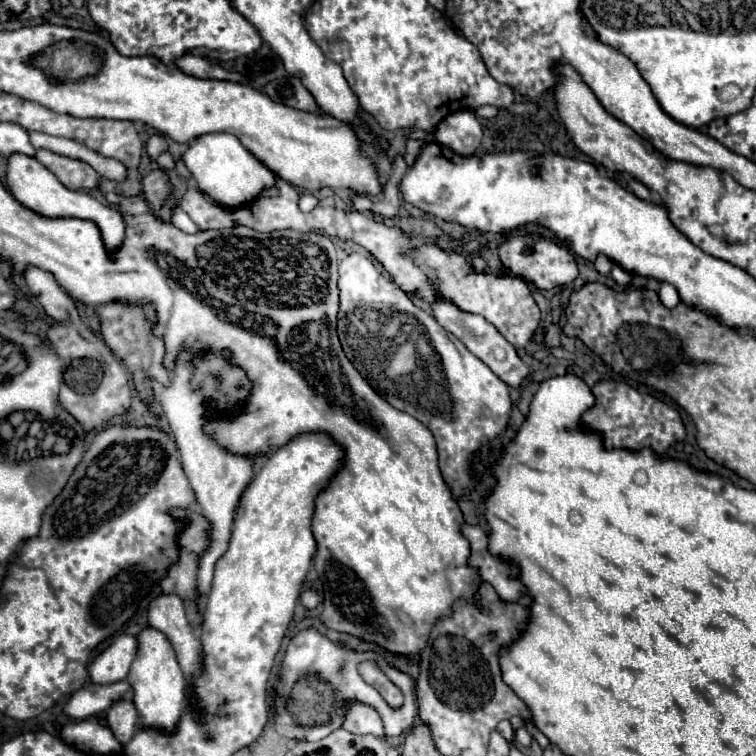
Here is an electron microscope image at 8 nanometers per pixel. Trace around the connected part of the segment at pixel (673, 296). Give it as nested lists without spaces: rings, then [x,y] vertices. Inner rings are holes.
[[[662,283],[658,295],[660,295],[660,301],[662,301],[668,309],[672,309],[672,307],[676,307],[676,305],[680,303],[680,295],[678,295],[678,291],[676,291],[670,283]]]

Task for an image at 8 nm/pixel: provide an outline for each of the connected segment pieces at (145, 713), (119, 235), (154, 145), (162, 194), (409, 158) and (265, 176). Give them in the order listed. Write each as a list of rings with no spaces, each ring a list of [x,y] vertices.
[[[154,627],[142,629],[136,639],[138,651],[126,679],[134,687],[134,703],[140,713],[140,725],[174,731],[186,703],[186,679],[180,671],[180,665],[176,663],[176,651],[172,651],[172,643],[168,643],[168,637]]]
[[[12,153],[8,159],[8,171],[6,171],[6,185],[10,187],[12,195],[28,209],[36,211],[38,215],[44,217],[80,217],[80,219],[90,219],[94,221],[100,231],[102,231],[102,239],[106,243],[106,247],[110,251],[118,249],[122,239],[124,239],[124,221],[122,215],[114,209],[108,207],[104,203],[100,203],[98,199],[94,199],[92,195],[84,193],[84,191],[70,191],[66,189],[58,177],[48,171],[36,157],[28,157],[28,155],[20,155],[20,153]]]
[[[152,135],[152,137],[148,139],[148,143],[146,143],[148,155],[160,155],[160,153],[164,153],[166,149],[168,149],[168,143],[166,143],[166,139],[164,139],[162,135]]]
[[[152,171],[148,177],[144,177],[142,181],[142,193],[150,205],[152,211],[158,211],[160,205],[164,203],[164,199],[170,195],[170,183],[168,183],[168,175],[164,171]]]
[[[406,137],[406,157],[404,157],[404,159],[406,159],[408,167],[412,167],[412,163],[418,159],[422,147],[424,147],[424,141],[420,141],[420,139],[412,139],[412,137]]]
[[[210,133],[198,137],[182,155],[182,161],[190,169],[198,187],[226,207],[244,207],[264,189],[276,185],[276,175],[268,171],[268,167],[264,167],[264,163],[260,163],[246,147],[242,147],[240,139],[230,133]]]

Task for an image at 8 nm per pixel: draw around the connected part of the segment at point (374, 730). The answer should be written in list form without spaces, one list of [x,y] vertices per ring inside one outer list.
[[[358,699],[344,701],[344,723],[342,727],[350,733],[366,735],[372,733],[376,737],[384,737],[384,727],[378,711],[374,707],[368,707],[366,703],[360,703]]]

